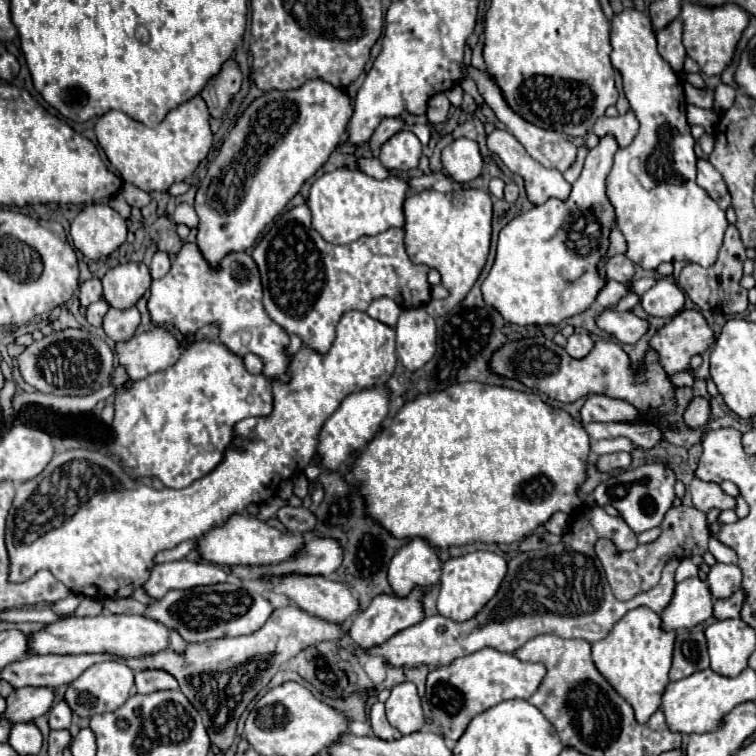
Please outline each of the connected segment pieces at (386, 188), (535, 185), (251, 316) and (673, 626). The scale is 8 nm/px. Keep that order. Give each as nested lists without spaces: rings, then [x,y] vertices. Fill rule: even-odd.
[[[339,168],[317,178],[311,186],[307,204],[313,214],[313,228],[331,244],[349,244],[361,236],[375,236],[389,228],[403,228],[403,202],[409,184],[399,176],[375,180],[353,168]]]
[[[493,130],[487,136],[487,148],[497,154],[513,174],[519,174],[525,180],[525,192],[533,204],[543,204],[547,198],[565,200],[569,196],[571,184],[565,182],[561,172],[543,168],[535,162],[507,130]]]
[[[183,244],[181,252],[175,256],[175,260],[171,264],[169,274],[165,278],[161,278],[161,280],[153,280],[151,298],[147,302],[147,308],[149,308],[151,318],[153,318],[155,324],[171,324],[181,334],[195,334],[205,324],[219,324],[219,328],[221,328],[219,342],[221,344],[225,344],[229,350],[233,350],[237,354],[243,354],[243,344],[247,344],[251,352],[261,356],[263,366],[287,366],[289,360],[291,360],[291,356],[284,353],[285,347],[289,344],[289,336],[279,324],[275,324],[265,314],[263,304],[261,304],[259,270],[257,270],[253,258],[249,254],[245,254],[245,252],[229,254],[221,262],[221,270],[213,272],[195,244]]]
[[[687,578],[675,586],[671,604],[661,614],[663,630],[689,630],[713,616],[713,596],[705,580]]]

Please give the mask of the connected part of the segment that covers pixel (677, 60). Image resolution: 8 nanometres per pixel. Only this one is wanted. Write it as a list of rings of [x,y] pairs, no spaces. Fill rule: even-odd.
[[[675,18],[671,24],[667,24],[663,30],[657,32],[659,52],[671,64],[671,68],[675,72],[679,72],[683,68],[683,60],[687,58],[681,38],[683,38],[683,20],[681,18]]]

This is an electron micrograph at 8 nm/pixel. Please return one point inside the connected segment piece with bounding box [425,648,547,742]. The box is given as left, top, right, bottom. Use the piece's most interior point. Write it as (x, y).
(457, 692)

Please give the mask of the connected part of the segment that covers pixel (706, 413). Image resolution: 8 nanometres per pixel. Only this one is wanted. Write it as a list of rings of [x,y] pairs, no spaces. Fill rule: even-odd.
[[[693,396],[691,402],[687,404],[685,412],[683,412],[683,420],[685,420],[685,426],[691,428],[691,430],[703,428],[711,420],[711,404],[709,404],[709,398]]]

